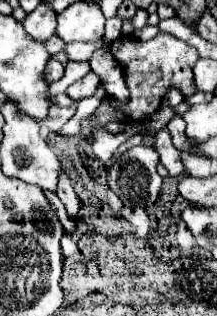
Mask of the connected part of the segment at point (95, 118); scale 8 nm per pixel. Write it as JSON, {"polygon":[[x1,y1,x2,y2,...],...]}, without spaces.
{"polygon":[[159,33,151,41,139,41,133,35,119,37,117,41,111,43,111,53,125,75,125,81,129,87,129,99,117,101,115,97,107,95,97,107,97,111,81,121,83,133,97,127,105,127,109,121,119,121,119,123,125,123,125,121,139,123,141,119,145,121,149,115,153,115,161,107,161,101,167,95,169,87,177,87,183,97,191,97,193,93,197,93,197,87,193,83,193,65,199,59,197,49,187,45,181,39,173,39,173,35]]}

